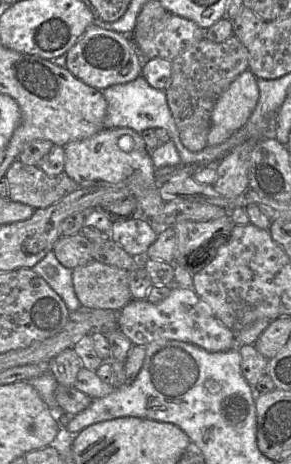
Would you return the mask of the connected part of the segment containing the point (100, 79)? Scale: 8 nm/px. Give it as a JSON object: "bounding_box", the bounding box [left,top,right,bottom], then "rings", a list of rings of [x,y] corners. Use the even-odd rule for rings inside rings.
{"bounding_box":[65,23,143,90],"rings":[[[95,23],[87,27],[65,56],[65,67],[76,78],[99,90],[130,82],[142,73],[143,58],[130,36],[105,29]]]}

